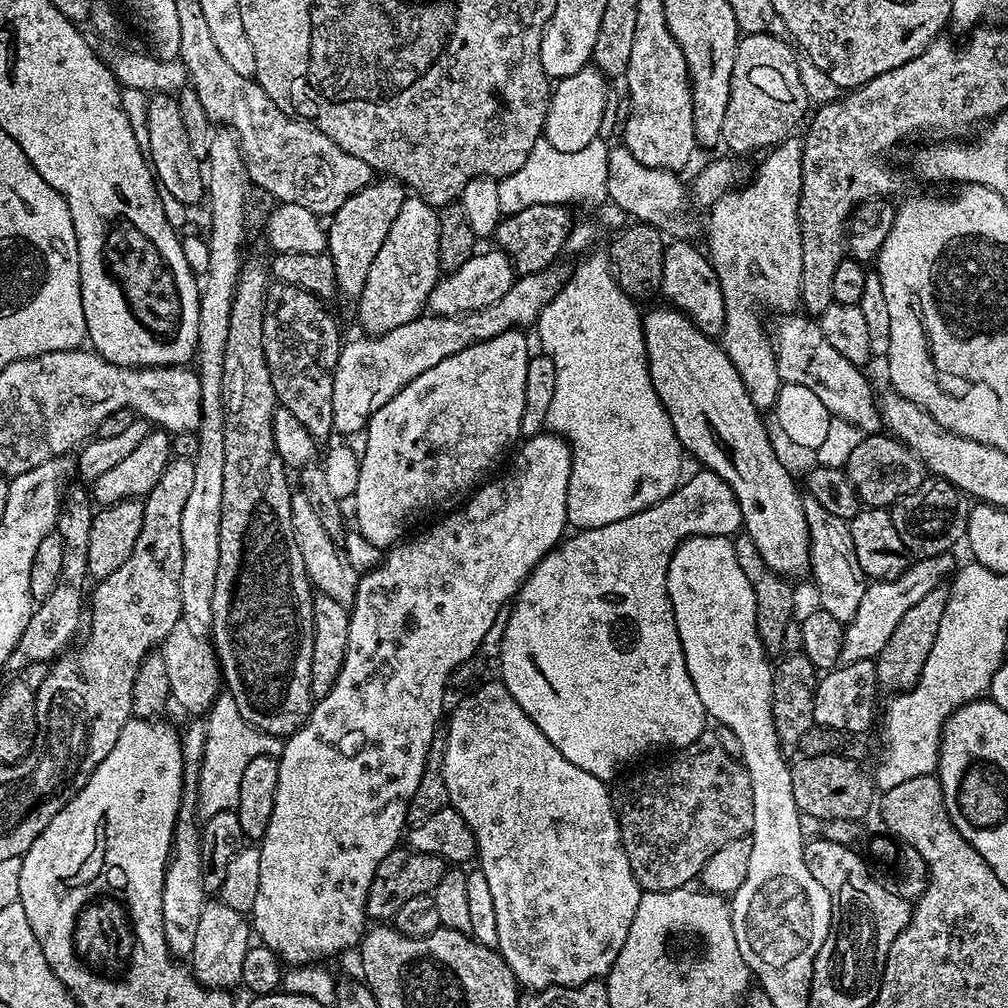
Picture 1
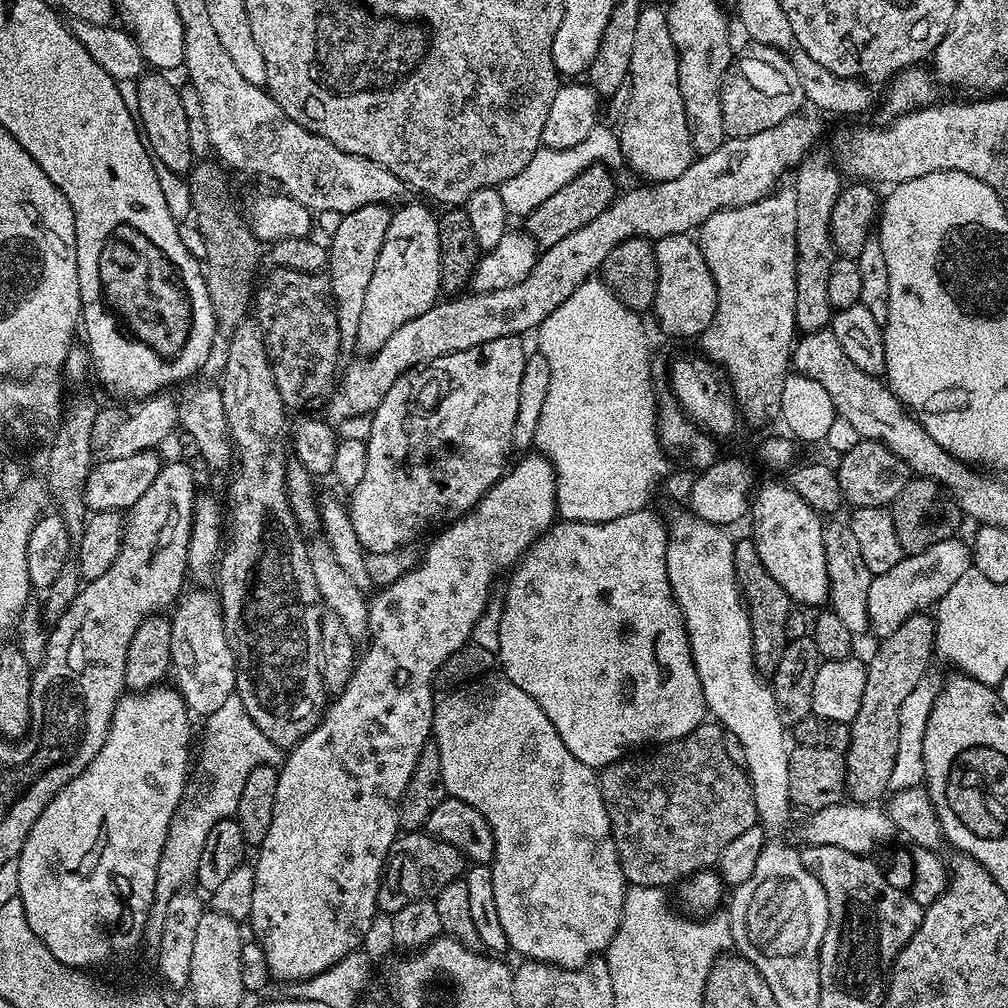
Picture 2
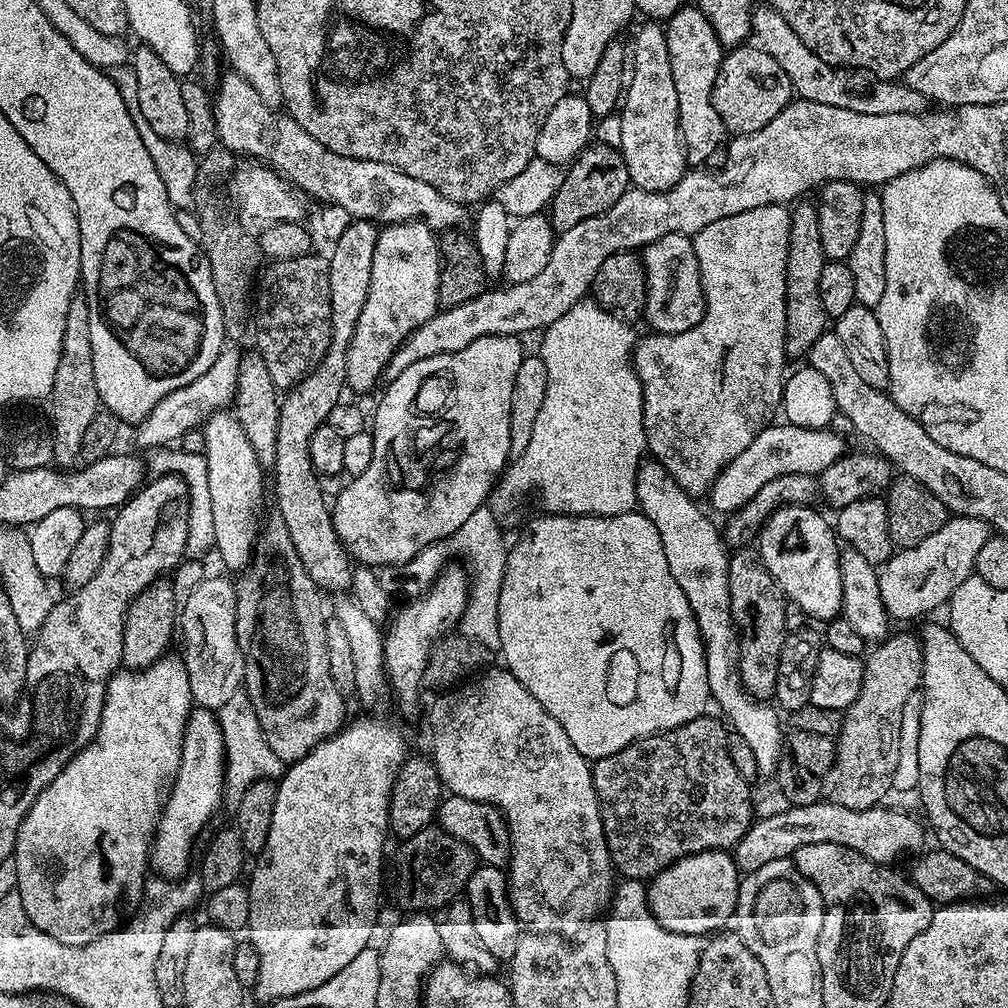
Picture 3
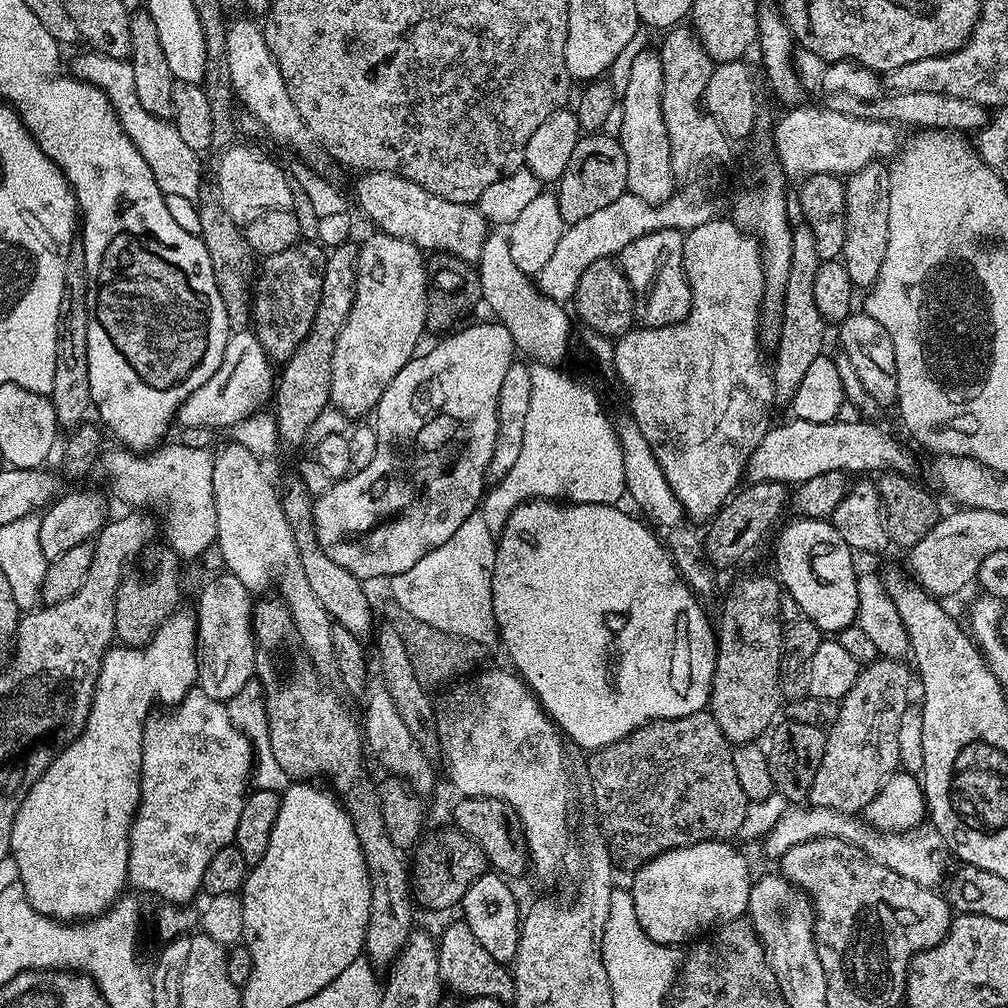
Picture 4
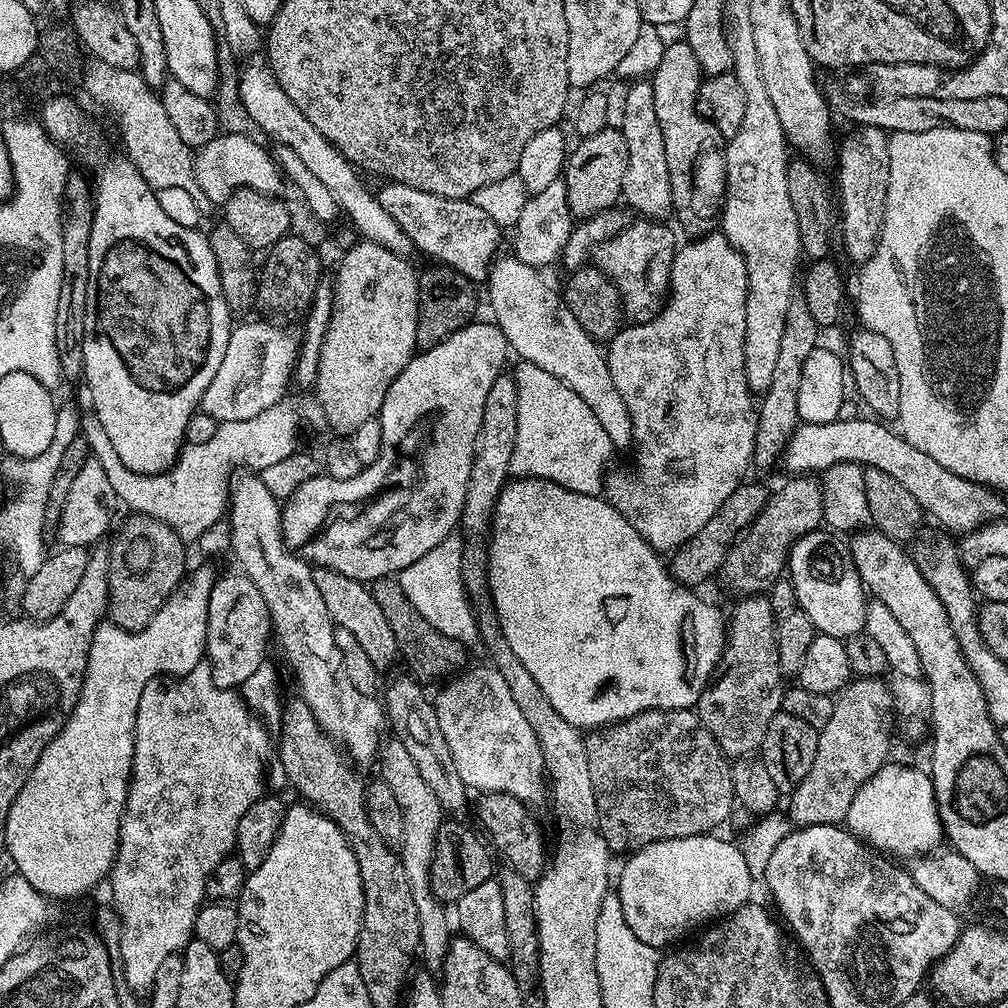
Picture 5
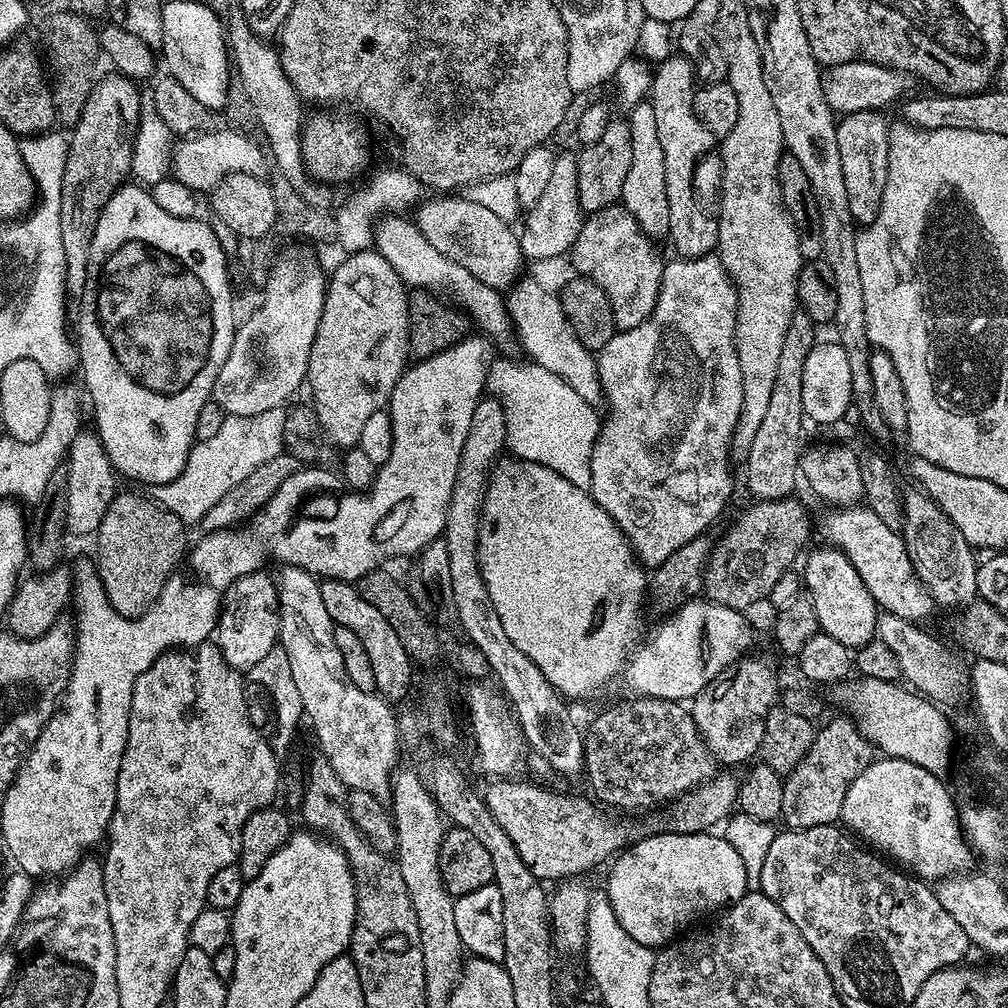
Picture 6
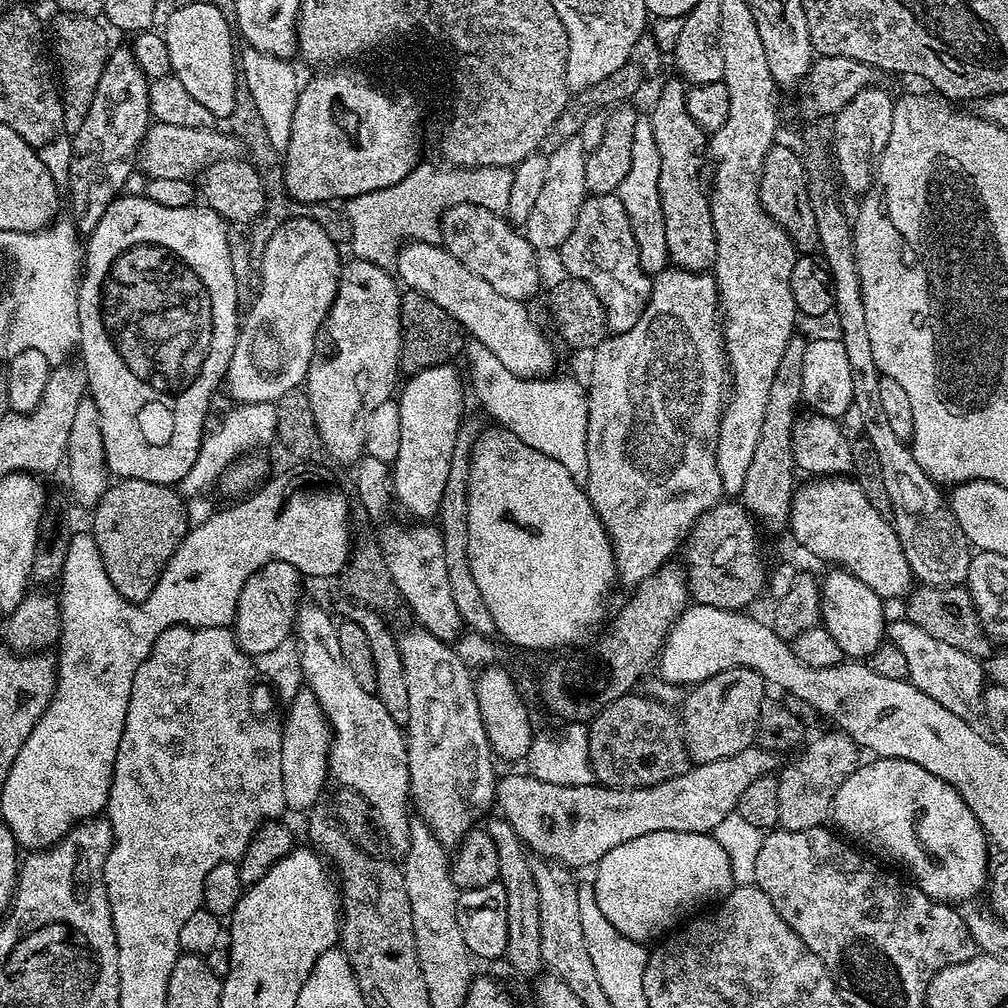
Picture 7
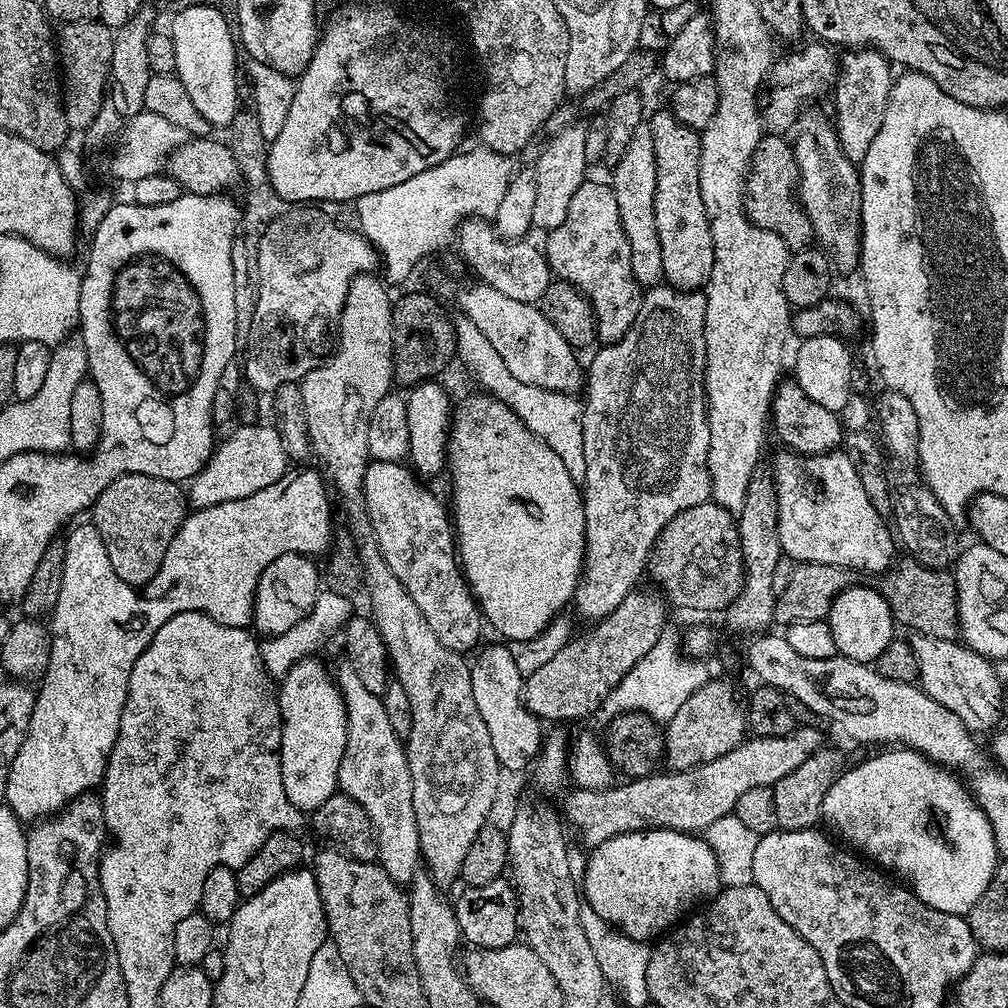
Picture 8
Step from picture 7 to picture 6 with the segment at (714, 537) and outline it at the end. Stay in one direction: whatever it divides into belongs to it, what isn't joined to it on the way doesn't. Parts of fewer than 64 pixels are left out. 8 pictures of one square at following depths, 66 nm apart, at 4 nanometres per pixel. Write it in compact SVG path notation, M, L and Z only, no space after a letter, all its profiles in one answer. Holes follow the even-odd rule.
M795 495L783 496L780 500L762 500L752 502L749 508L744 508L732 520L732 525L713 543L712 552L708 555L708 562L704 565L703 595L713 604L721 604L727 608L748 610L751 604L759 600L767 601L780 575L791 569L796 563L796 555L805 551L804 543L814 524L808 521L808 512Z

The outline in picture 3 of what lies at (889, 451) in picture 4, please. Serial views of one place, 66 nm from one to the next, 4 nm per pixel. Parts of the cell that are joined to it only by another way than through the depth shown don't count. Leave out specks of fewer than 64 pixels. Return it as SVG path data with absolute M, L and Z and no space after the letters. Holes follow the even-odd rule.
M787 422L769 424L738 458L727 464L719 478L710 485L713 506L723 514L731 514L749 504L754 494L758 494L766 482L774 482L774 478L786 474L819 477L821 472L846 455L843 438L832 431L828 428L799 428Z

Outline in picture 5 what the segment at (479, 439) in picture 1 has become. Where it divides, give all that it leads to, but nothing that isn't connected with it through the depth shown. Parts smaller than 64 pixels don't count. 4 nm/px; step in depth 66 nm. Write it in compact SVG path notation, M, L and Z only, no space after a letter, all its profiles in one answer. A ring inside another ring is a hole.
M473 322L467 324L467 326L465 326L462 330L458 330L454 334L450 334L450 338L446 338L446 342L442 342L433 348L425 348L423 350L417 351L415 355L413 355L412 361L408 363L408 365L405 366L404 369L402 369L398 374L398 378L394 378L394 382L390 386L390 390L386 390L386 398L380 407L380 414L378 419L380 421L380 425L382 426L382 450L380 451L380 457L375 460L373 464L361 467L360 473L358 473L357 476L354 478L346 478L345 480L335 480L334 477L327 474L321 474L319 476L312 477L308 481L302 482L302 484L298 486L297 489L294 490L294 492L283 501L282 511L280 513L280 521L282 522L282 530L284 531L284 543L293 550L302 550L302 555L309 564L317 568L329 568L338 574L346 574L346 578L354 578L355 580L373 582L384 577L395 577L397 574L399 574L399 572L402 571L404 567L410 566L412 562L417 561L418 558L422 557L422 554L426 554L428 550L434 550L434 548L438 546L444 539L450 535L453 535L453 533L457 531L460 522L462 506L466 500L466 486L470 486L470 466L474 462L474 454L476 453L476 439L482 430L482 412L486 410L486 394L490 394L490 386L494 386L494 382L505 371L504 359L506 359L507 356L510 356L508 343L506 342L506 338L502 334L500 327L498 327L495 322L487 322L488 324L480 323L481 322Z

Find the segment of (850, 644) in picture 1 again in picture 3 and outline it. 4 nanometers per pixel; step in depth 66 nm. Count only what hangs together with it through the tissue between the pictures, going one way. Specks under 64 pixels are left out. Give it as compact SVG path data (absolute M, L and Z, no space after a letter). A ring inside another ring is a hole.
M953 515L942 526L942 530L934 530L930 538L922 538L918 546L901 548L893 551L892 556L879 569L880 597L884 603L889 617L896 620L916 620L919 616L924 616L927 612L932 612L935 608L943 609L948 601L952 599L954 590L970 575L970 570L975 569L978 550L986 546L990 535L990 526L985 520L979 520L973 516Z

